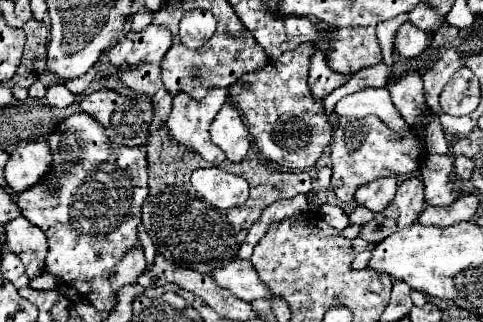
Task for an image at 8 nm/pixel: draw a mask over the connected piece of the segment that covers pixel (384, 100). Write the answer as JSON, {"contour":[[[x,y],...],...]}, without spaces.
{"contour":[[[365,88],[361,92],[349,94],[337,102],[335,112],[345,118],[363,118],[365,112],[375,112],[397,134],[405,134],[409,128],[399,110],[395,108],[395,104],[391,102],[387,88]]]}

